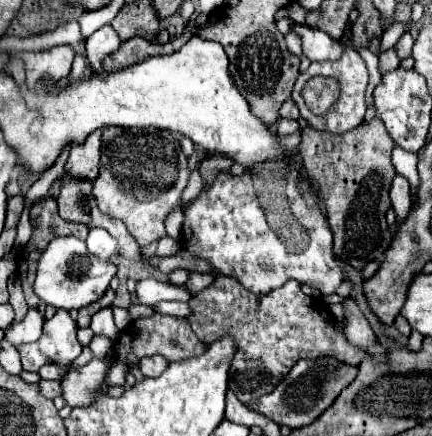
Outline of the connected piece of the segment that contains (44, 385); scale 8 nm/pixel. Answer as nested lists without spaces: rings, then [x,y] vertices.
[[[41,379],[39,381],[39,389],[41,389],[41,395],[47,397],[47,399],[55,399],[57,395],[61,395],[61,383],[59,381],[45,381],[45,379]]]

